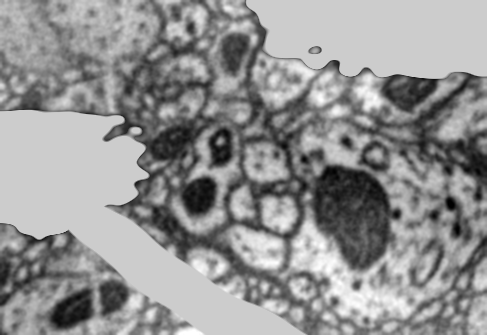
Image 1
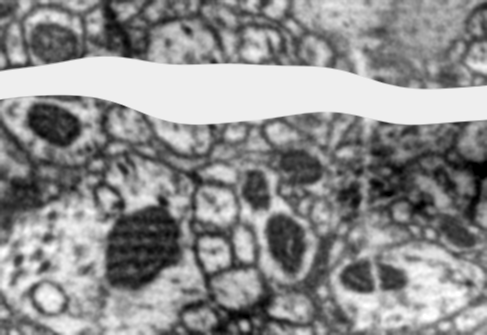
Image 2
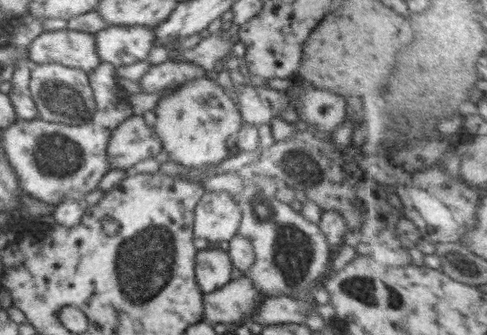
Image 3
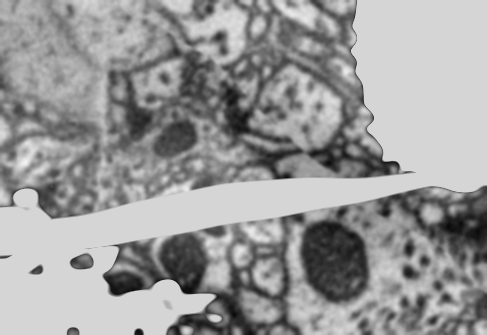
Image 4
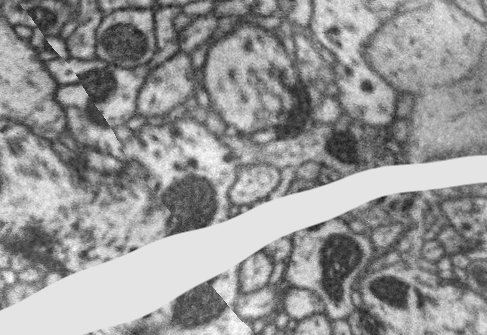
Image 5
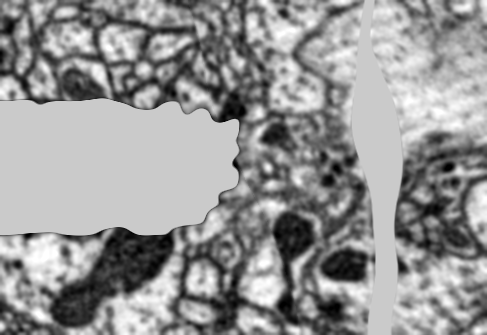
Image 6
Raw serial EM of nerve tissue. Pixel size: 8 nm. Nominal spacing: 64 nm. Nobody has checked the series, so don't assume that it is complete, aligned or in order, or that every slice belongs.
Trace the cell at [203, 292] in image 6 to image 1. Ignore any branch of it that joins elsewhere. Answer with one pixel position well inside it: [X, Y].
[279, 211]

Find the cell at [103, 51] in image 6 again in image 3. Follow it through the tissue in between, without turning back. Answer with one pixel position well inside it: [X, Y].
[117, 46]

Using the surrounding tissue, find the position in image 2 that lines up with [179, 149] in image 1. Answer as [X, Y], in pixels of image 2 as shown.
[296, 178]

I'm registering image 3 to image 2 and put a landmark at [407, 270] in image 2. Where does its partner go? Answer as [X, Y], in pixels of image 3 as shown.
[415, 297]

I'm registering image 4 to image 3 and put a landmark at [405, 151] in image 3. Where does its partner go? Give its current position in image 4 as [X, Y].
[70, 121]

